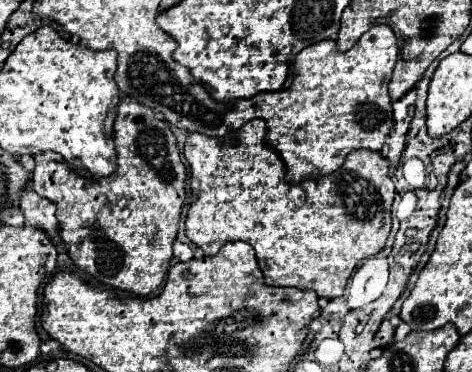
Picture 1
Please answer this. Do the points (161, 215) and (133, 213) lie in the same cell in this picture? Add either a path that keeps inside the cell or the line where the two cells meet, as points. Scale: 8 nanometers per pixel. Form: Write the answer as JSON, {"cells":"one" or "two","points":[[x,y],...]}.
{"cells":"one","points":[[147,212]]}

